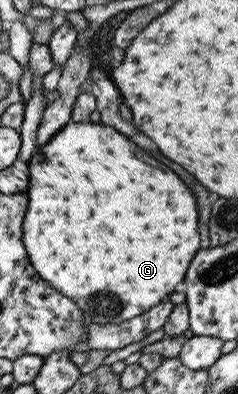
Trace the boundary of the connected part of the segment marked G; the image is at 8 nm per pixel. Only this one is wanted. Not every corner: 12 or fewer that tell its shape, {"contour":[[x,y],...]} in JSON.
{"contour":[[109,124],[29,160],[33,269],[99,324],[203,249],[197,203]]}

